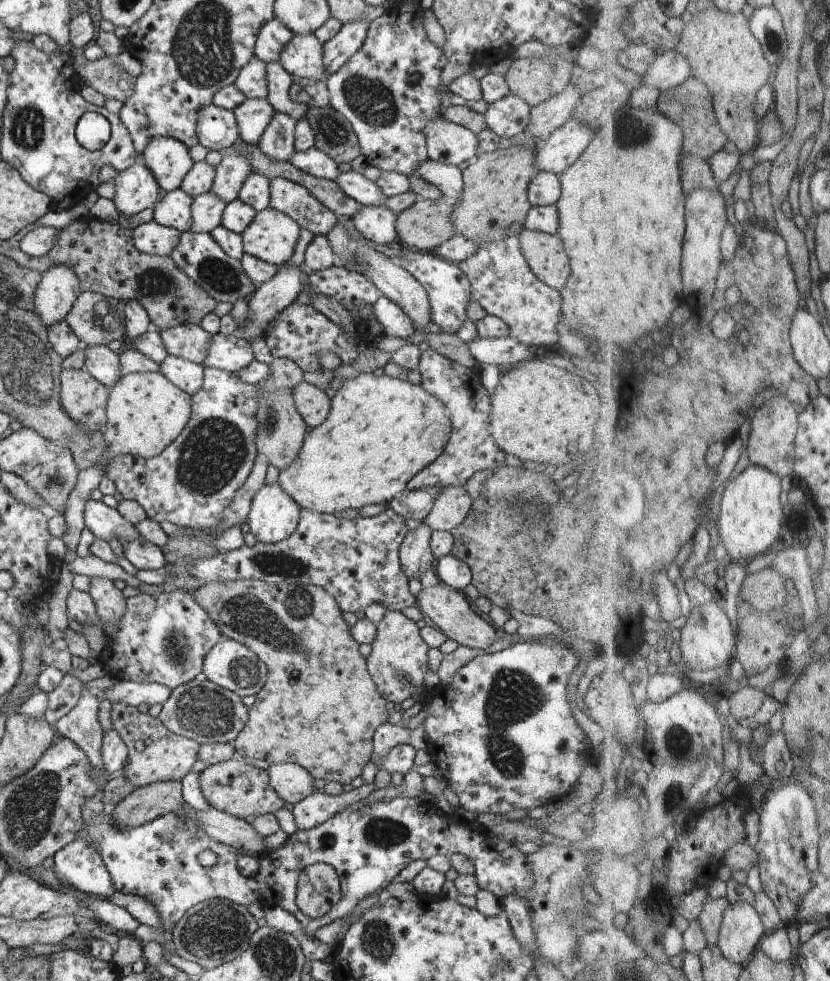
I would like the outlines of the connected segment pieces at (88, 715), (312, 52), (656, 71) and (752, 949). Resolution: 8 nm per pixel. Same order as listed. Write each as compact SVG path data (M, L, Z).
M84 685L79 703L55 728L58 735L72 739L86 753L93 768L110 780L113 775L105 769L101 753L104 732L99 721L99 701L96 691Z
M314 33L297 34L282 49L280 64L292 76L298 78L311 78L317 82L326 83L328 76L322 62L323 44Z
M677 49L666 50L650 67L643 84L667 91L688 82L693 76L691 60Z
M739 902L728 906L718 943L728 958L733 959L734 962L746 965L753 954L761 948L764 937L768 934L770 934L770 930L766 926L764 915L758 910L758 907L747 902Z

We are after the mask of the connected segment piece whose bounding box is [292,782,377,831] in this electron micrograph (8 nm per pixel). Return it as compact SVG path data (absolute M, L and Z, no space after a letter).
M372 782L371 784L364 783L357 789L344 792L340 796L328 795L322 790L318 790L297 802L292 808L296 826L303 831L320 826L338 814L338 811L345 806L366 800L376 789L376 783Z

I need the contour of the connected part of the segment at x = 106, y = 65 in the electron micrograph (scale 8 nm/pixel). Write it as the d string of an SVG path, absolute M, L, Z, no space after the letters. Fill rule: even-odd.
M73 51L75 72L86 84L106 99L114 99L125 103L132 96L137 77L132 76L117 63L116 57L106 55L95 61L87 61L82 52Z

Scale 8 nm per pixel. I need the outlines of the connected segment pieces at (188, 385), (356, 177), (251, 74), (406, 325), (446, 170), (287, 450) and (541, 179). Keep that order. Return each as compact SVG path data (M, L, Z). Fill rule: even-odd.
M169 354L160 368L178 388L184 389L189 395L193 395L203 385L205 367L194 361Z
M355 171L341 172L336 178L335 183L342 189L344 194L353 198L361 205L379 205L386 201L385 194L380 187L363 174Z
M256 56L252 57L252 60L240 69L234 85L246 99L266 99L268 91L265 62Z
M380 295L373 308L375 319L382 324L385 335L407 339L414 334L413 322L388 297Z
M430 158L420 162L419 166L415 168L414 174L410 176L418 176L430 184L437 186L442 194L451 196L452 198L460 198L463 191L463 171L458 165L446 164L445 162L438 162Z
M276 357L269 364L269 373L261 383L257 383L261 391L256 413L257 431L255 443L258 456L266 456L268 463L273 464L280 471L285 469L296 458L305 442L307 424L295 407L294 391L303 383L303 370L288 357Z
M537 171L531 178L527 191L532 207L555 205L561 195L559 175L550 171Z

